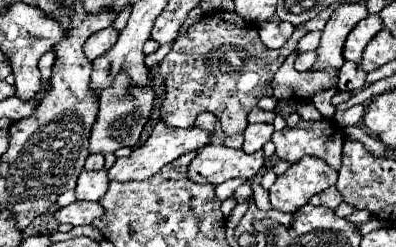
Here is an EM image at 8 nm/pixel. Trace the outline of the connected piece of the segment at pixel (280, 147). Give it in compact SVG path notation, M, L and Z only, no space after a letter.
M301 120L295 128L283 128L273 134L275 154L281 160L297 162L301 156L317 156L323 158L329 166L339 170L341 166L341 150L345 142L345 132L336 123L329 120L305 122Z

